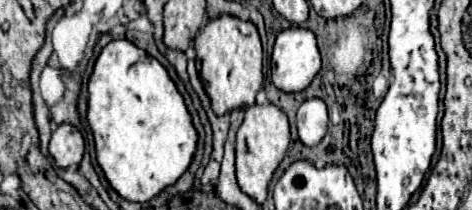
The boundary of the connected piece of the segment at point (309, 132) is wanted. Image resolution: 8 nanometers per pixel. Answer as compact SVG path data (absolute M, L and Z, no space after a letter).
M321 98L305 100L297 110L297 130L305 146L315 146L327 132L327 104Z

